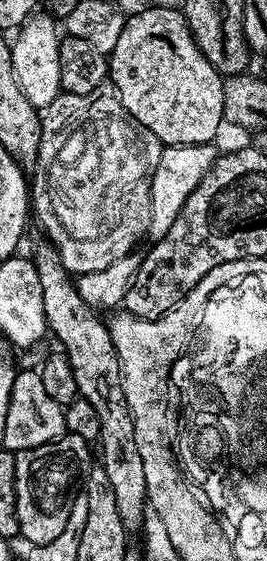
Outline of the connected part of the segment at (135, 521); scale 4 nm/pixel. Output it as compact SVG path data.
M54 245L37 247L35 254L33 253L33 261L37 268L37 277L41 280L41 296L45 300L48 331L52 335L56 334L63 345L60 347L73 368L79 397L93 404L93 409L97 412L97 419L100 421L97 446L103 449L101 465L117 495L117 512L121 512L121 520L127 531L138 531L143 524L143 511L148 505L145 464L141 460L141 452L137 452L136 426L125 400L121 364L107 331L107 322L95 318L99 317L96 311L87 306L85 300L81 300L76 279L62 263Z

